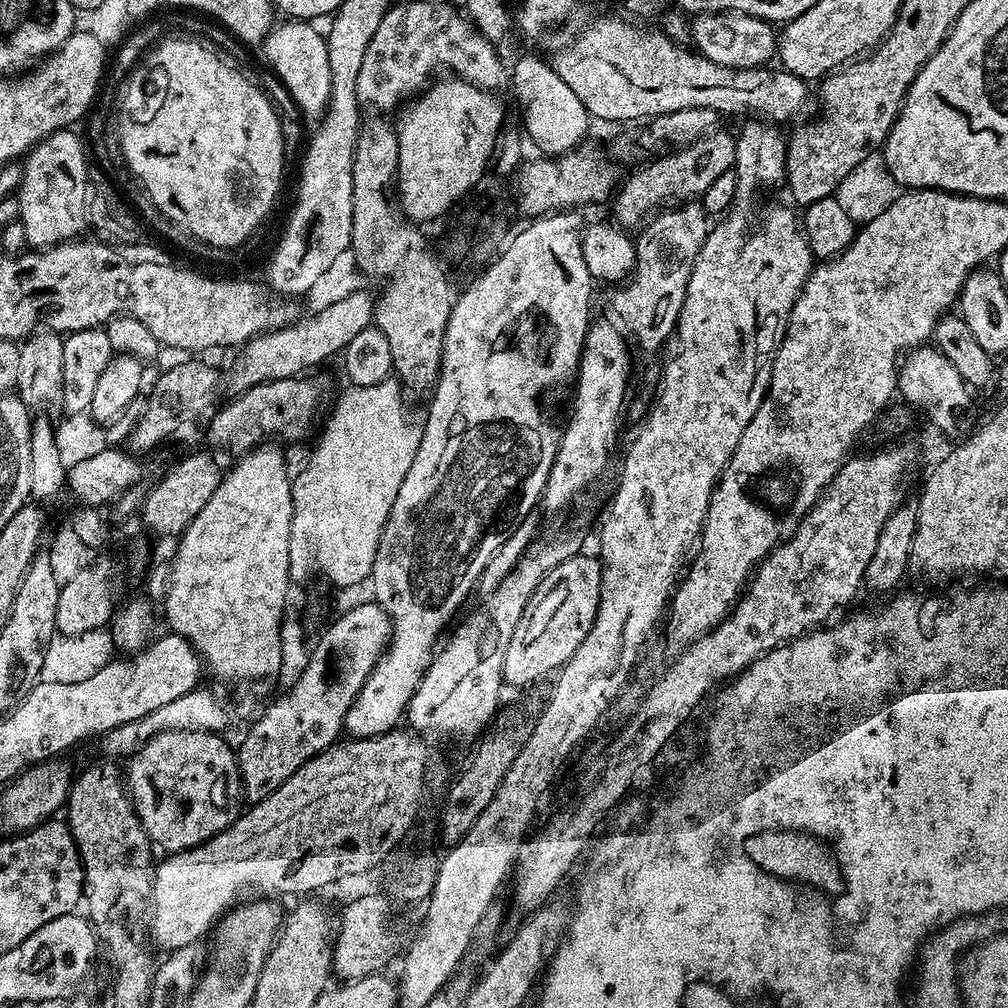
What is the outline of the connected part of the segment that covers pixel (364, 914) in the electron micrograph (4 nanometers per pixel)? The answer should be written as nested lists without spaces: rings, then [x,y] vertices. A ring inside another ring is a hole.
[[[364,894],[360,900],[352,900],[345,906],[339,920],[333,943],[333,973],[346,982],[375,976],[395,957],[401,955],[404,942],[394,926],[394,914],[386,897],[380,894]]]

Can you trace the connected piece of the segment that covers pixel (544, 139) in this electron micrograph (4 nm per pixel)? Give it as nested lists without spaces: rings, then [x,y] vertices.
[[[524,56],[510,68],[510,89],[516,95],[520,108],[524,111],[524,128],[528,136],[541,148],[545,157],[561,156],[570,152],[585,139],[590,117],[586,106],[574,95],[574,90],[558,78],[551,63],[539,60],[536,56]]]

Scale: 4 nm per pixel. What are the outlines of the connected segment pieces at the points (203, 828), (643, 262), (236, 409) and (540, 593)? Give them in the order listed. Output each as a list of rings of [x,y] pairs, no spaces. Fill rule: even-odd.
[[[174,730],[173,732],[164,732],[157,734],[156,737],[150,738],[144,748],[138,750],[132,756],[127,757],[128,772],[126,768],[126,791],[132,801],[132,809],[136,812],[140,825],[146,830],[149,840],[157,849],[165,848],[165,853],[184,852],[187,848],[197,848],[199,844],[204,844],[207,840],[212,839],[219,832],[227,830],[233,820],[236,819],[241,811],[242,805],[242,785],[240,782],[240,763],[236,760],[236,752],[223,740],[223,735],[216,732],[187,732],[186,730]]]
[[[684,202],[657,211],[639,229],[640,237],[636,236],[634,240],[636,266],[626,286],[613,291],[617,292],[612,296],[611,313],[615,323],[627,333],[635,347],[637,344],[644,352],[656,352],[659,348],[661,351],[675,333],[692,267],[698,258],[698,250],[702,250],[702,242],[706,242],[709,227],[710,216],[705,212],[703,203]]]
[[[304,374],[271,380],[239,393],[236,400],[225,412],[220,412],[208,424],[208,440],[217,449],[245,454],[259,448],[269,438],[284,440],[304,440],[316,424],[320,412],[320,395],[324,384],[316,374]],[[276,436],[281,436],[276,437]],[[220,447],[220,448],[219,448]]]
[[[595,555],[566,558],[562,566],[554,566],[542,578],[522,618],[518,618],[518,626],[514,626],[510,646],[506,646],[506,662],[502,664],[505,685],[524,688],[543,676],[551,677],[572,657],[594,626],[601,586],[602,565]]]

